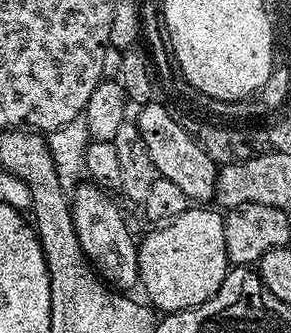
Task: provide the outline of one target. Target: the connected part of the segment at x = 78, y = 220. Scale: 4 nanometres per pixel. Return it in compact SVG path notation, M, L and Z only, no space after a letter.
M90 181L81 183L74 188L75 196L72 199L70 196L69 210L82 251L109 287L120 293L132 292L132 288L140 284L138 242L132 237L126 221L123 220L122 209L111 200L114 198Z

